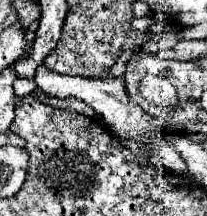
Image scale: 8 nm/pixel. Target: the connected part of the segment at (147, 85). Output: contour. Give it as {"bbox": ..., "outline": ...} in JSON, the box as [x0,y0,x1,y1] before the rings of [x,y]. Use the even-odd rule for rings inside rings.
{"bbox":[139,75,177,107],"outline":[[[155,75],[143,77],[139,91],[151,105],[157,105],[157,107],[169,107],[169,105],[177,103],[173,85],[167,79],[161,79],[161,77],[155,77]]]}

